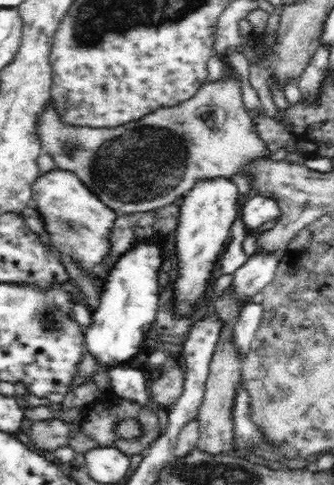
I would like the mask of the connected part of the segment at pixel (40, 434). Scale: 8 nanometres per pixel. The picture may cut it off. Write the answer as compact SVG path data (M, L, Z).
M57 418L52 420L39 420L27 423L27 434L39 448L54 451L69 442L73 431L79 431L80 425L67 424Z

